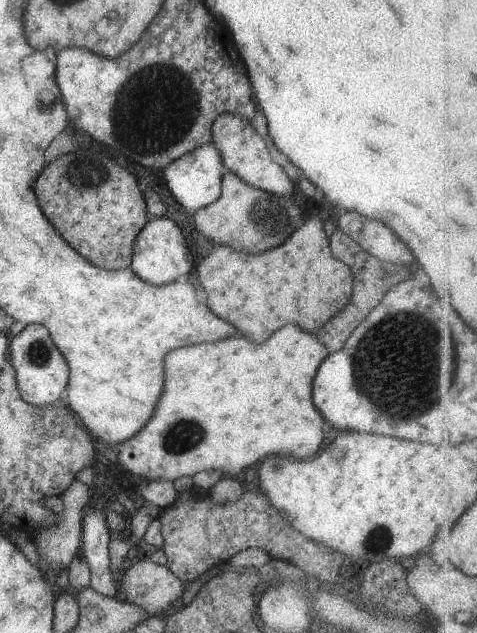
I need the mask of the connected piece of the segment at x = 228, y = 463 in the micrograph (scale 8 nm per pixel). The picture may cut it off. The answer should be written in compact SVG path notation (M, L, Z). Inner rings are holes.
M283 325L261 345L253 345L241 337L231 337L217 343L173 349L163 361L165 385L155 409L135 435L115 448L118 462L131 475L173 482L179 477L193 477L195 473L208 469L237 478L239 472L256 467L266 455L271 454L306 461L307 457L315 457L326 423L311 403L311 386L315 372L328 356L328 351L317 339L295 325Z

